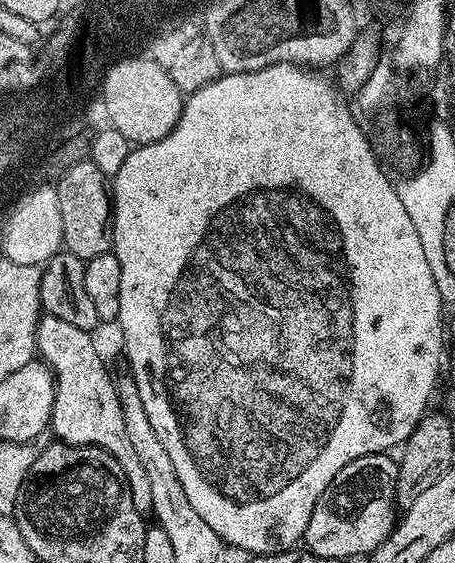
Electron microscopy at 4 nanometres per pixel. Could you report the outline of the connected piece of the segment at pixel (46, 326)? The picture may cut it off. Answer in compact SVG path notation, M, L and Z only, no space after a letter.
M43 314L39 319L39 328L37 336L35 337L35 349L38 357L46 362L51 367L51 373L55 376L55 399L53 400L53 412L51 413L51 425L49 427L50 433L55 433L54 437L61 442L69 442L73 446L100 446L105 448L105 452L109 452L117 460L117 464L121 464L121 468L127 477L127 483L131 489L133 496L133 504L137 508L137 512L141 515L147 516L152 513L151 506L153 504L153 491L149 486L149 475L145 473L145 467L142 466L140 458L137 456L136 450L133 449L133 443L129 441L129 435L125 432L125 416L121 416L121 400L119 399L119 387L116 379L111 379L111 374L107 371L107 366L103 363L103 358L99 355L99 350L95 347L95 342L91 339L92 335L88 331L76 328L74 324L68 324L66 320L57 320L57 316L52 314Z

